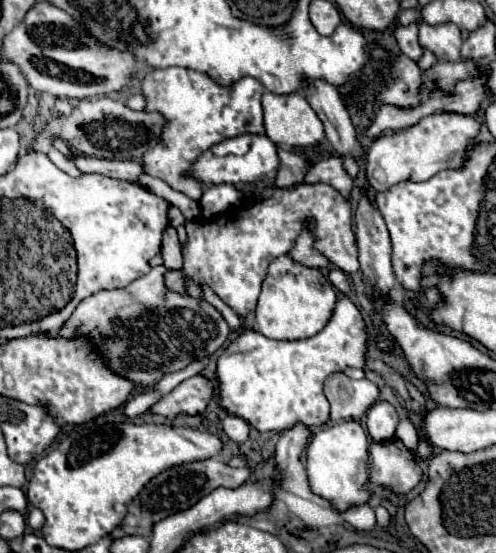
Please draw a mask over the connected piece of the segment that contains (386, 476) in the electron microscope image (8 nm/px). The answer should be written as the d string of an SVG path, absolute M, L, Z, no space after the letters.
M400 439L386 443L372 443L368 453L370 483L382 485L384 489L406 495L422 479L422 467L412 451L408 451Z

